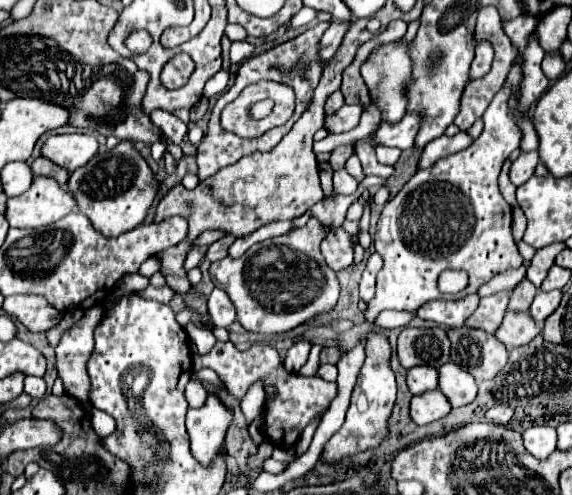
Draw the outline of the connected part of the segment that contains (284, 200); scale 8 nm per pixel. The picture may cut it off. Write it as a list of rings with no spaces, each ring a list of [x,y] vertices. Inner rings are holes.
[[[359,18],[351,24],[349,32],[343,38],[343,44],[339,46],[339,50],[335,52],[335,56],[331,58],[331,62],[327,62],[321,82],[313,92],[311,104],[309,108],[303,112],[303,116],[295,122],[293,132],[287,134],[273,150],[269,152],[253,152],[249,156],[243,156],[239,162],[223,168],[221,172],[217,172],[215,176],[203,180],[197,188],[187,190],[185,186],[177,184],[157,206],[157,216],[155,222],[169,218],[173,214],[183,214],[189,220],[189,236],[179,242],[177,246],[165,250],[159,254],[161,258],[161,272],[167,278],[167,284],[171,284],[171,288],[181,294],[187,302],[189,308],[193,308],[199,314],[207,312],[207,300],[197,294],[189,280],[187,280],[187,272],[183,270],[183,260],[187,256],[187,252],[193,248],[193,240],[211,228],[221,228],[225,232],[235,234],[237,238],[247,236],[251,232],[255,232],[257,228],[261,228],[267,222],[275,222],[275,220],[295,220],[299,216],[303,216],[315,202],[323,200],[323,190],[319,184],[319,168],[317,168],[317,158],[311,152],[313,146],[313,134],[323,128],[325,124],[325,112],[323,106],[327,102],[327,98],[339,90],[341,86],[341,72],[343,68],[347,68],[353,58],[355,52],[359,48],[359,40],[371,40],[371,36],[377,34],[369,34],[367,32],[367,22],[369,18]],[[187,202],[191,202],[191,208],[187,206]]]

